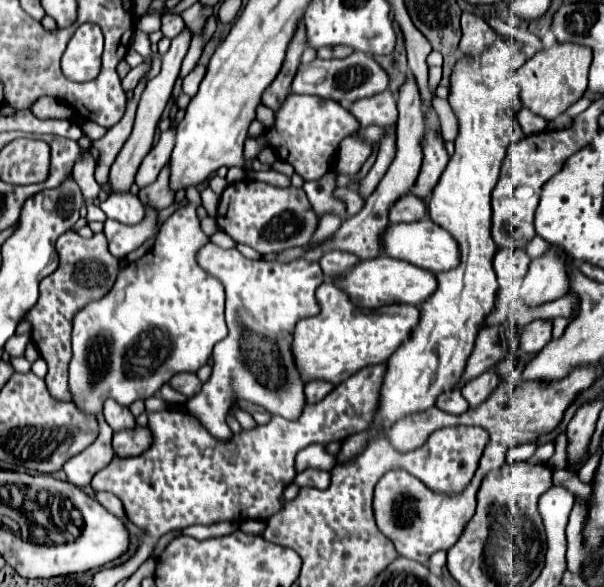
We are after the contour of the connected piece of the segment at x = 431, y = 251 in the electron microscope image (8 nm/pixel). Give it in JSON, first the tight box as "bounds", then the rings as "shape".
{"bounds":[384,217,460,273],"shape":[[[428,217],[422,221],[416,221],[416,223],[400,223],[400,225],[390,223],[388,231],[384,231],[384,255],[408,261],[408,263],[428,269],[432,273],[454,269],[460,259],[458,245],[452,239],[452,235],[448,235],[448,231],[444,231],[442,227],[434,225]]]}

